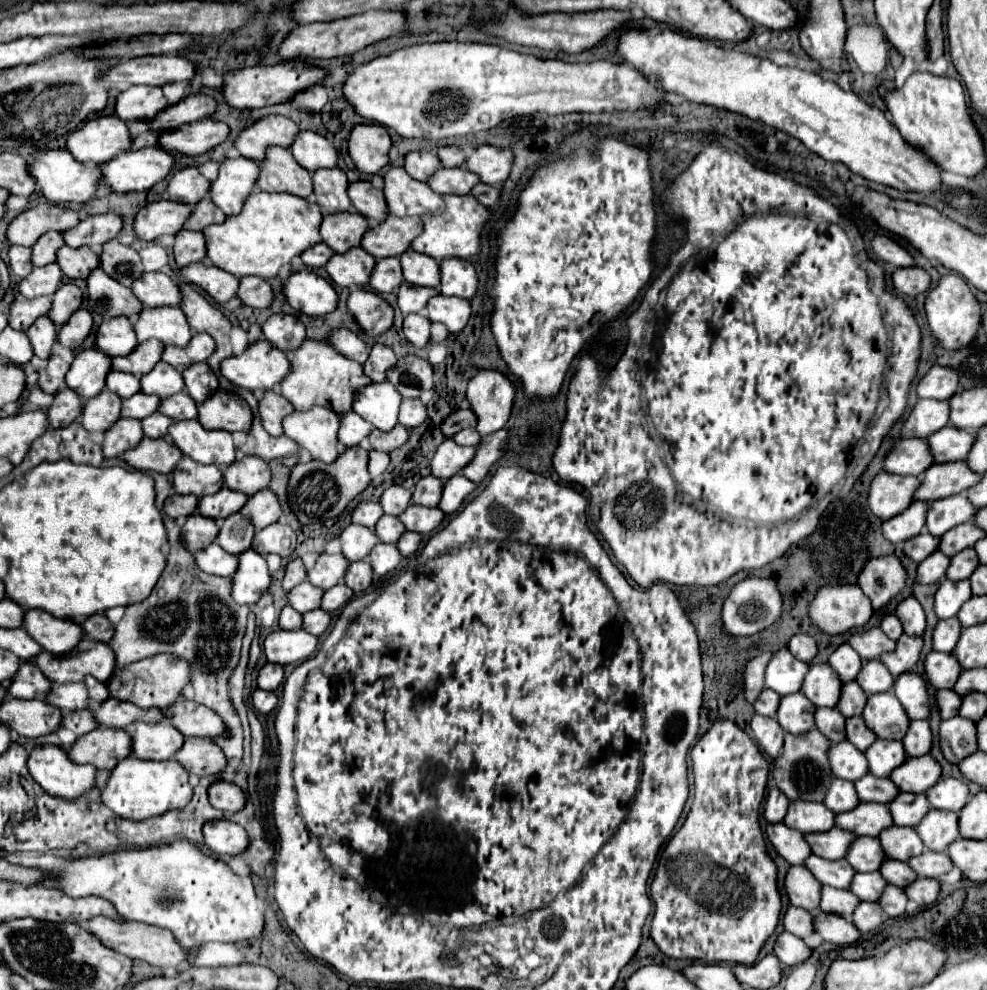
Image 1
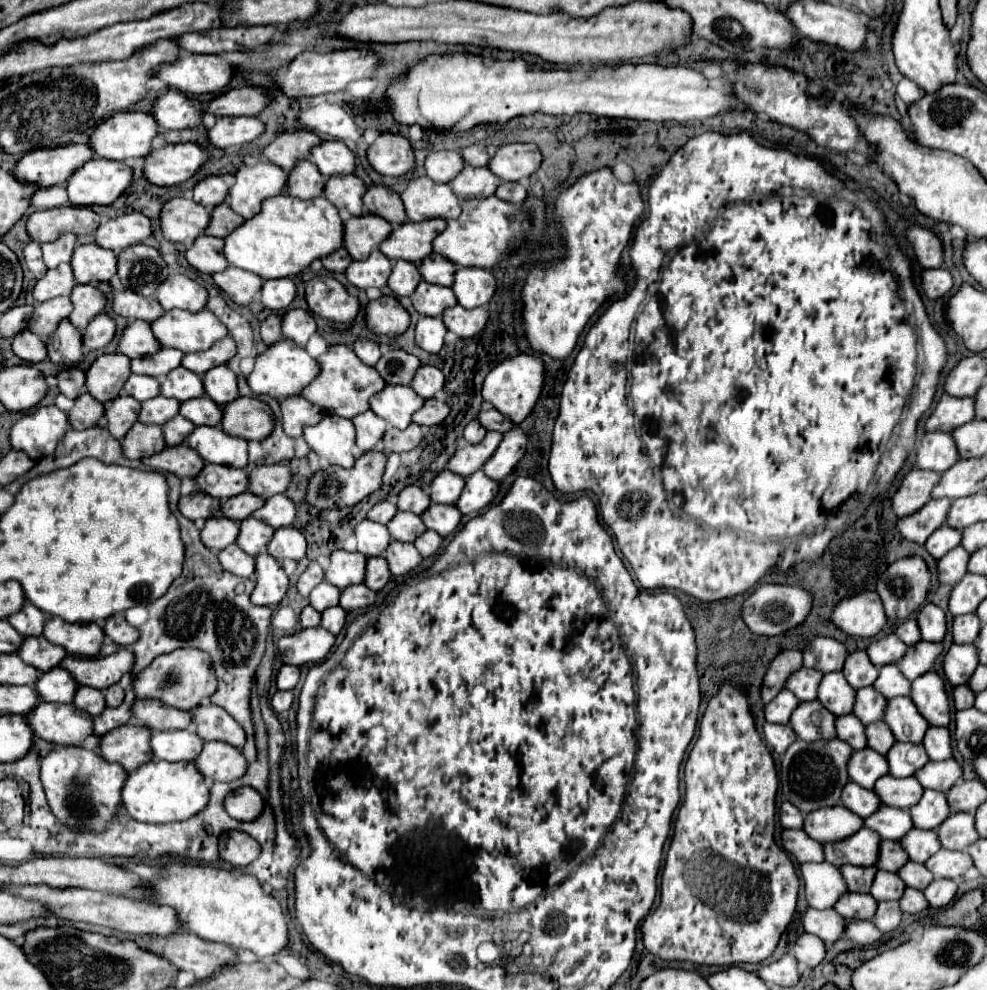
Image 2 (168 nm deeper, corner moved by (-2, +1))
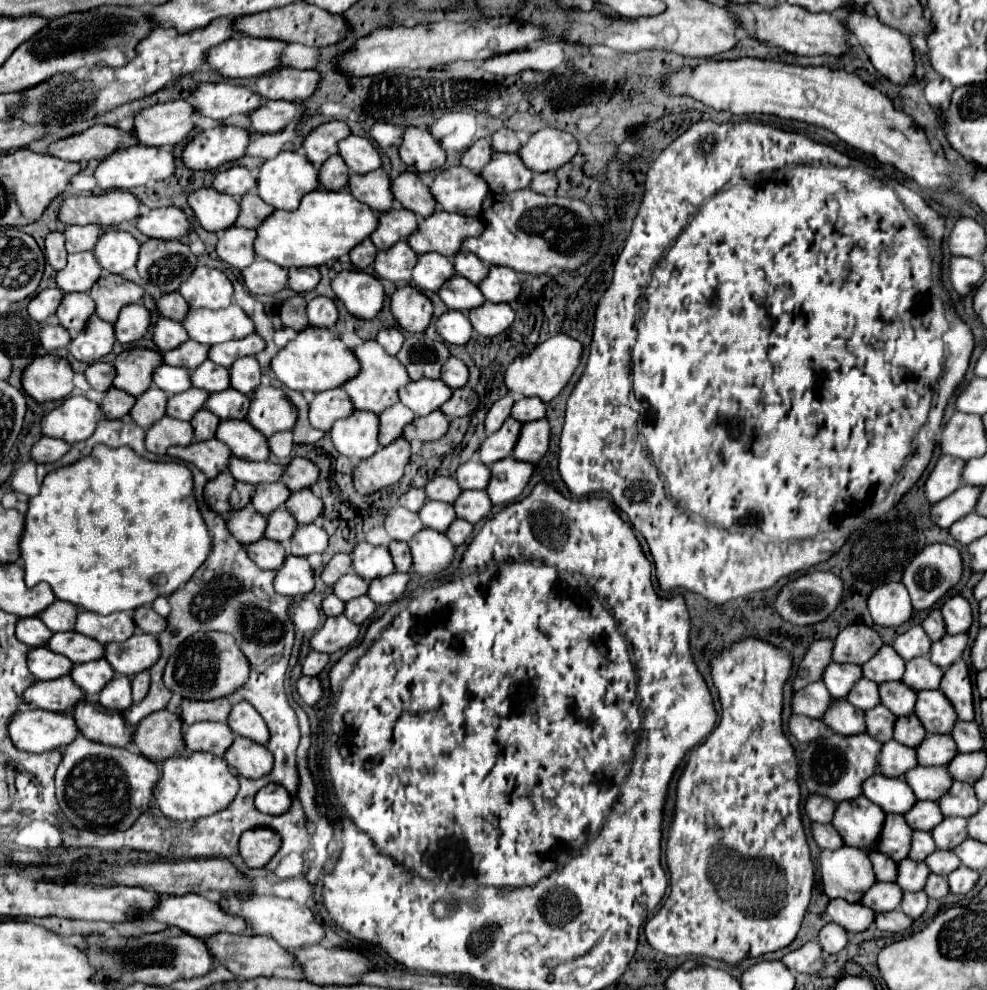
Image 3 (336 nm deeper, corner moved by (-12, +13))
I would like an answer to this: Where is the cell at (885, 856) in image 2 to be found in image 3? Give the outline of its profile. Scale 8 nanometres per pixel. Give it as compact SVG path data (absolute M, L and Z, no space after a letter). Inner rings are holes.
M916 830L912 836L912 850L910 850L910 858L916 862L924 862L926 856L930 856L936 850L936 844L930 836L930 832L920 832Z

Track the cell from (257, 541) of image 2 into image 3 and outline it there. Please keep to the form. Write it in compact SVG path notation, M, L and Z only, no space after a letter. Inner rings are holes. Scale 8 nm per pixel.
M278 508L268 516L268 526L266 526L266 536L276 540L276 542L288 542L296 530L298 522L286 508Z

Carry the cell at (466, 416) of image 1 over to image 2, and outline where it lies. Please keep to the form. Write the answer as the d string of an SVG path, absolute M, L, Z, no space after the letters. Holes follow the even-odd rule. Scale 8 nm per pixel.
M480 410L476 414L476 420L486 428L486 430L498 430L498 432L506 432L512 428L510 420L506 420L500 412L496 410Z

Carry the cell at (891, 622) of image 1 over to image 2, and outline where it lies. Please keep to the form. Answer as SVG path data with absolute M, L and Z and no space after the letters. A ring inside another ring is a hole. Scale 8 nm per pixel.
M908 618L906 622L902 622L896 632L894 632L900 640L904 640L906 644L916 644L920 640L920 630L918 630L918 624L914 618Z

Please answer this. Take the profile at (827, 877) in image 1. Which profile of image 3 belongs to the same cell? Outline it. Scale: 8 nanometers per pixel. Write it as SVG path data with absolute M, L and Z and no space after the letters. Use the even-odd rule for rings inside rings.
M872 852L870 860L874 864L874 872L880 882L894 882L896 880L896 862L890 856L884 856L882 852Z

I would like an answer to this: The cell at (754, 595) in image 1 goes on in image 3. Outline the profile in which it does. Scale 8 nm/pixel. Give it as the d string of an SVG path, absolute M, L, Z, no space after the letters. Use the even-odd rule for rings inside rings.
M812 572L812 574L804 574L804 576L788 582L780 590L778 600L776 600L776 610L784 620L788 620L796 626L812 626L812 624L826 620L838 608L842 594L844 594L844 582L836 574Z

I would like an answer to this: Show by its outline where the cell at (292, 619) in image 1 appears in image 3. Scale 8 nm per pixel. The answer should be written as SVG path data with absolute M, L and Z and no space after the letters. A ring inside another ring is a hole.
M334 594L326 596L326 600L322 602L322 610L326 612L326 616L338 616L344 612L344 602L340 598L336 598Z

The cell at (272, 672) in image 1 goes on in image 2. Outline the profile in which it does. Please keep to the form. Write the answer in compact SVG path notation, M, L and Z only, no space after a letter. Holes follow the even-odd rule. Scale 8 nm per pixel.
M284 664L278 674L276 674L276 686L278 690L292 690L300 680L300 670L298 666L288 666Z

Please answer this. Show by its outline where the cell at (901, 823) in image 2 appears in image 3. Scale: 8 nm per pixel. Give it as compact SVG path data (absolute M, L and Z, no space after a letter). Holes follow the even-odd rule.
M916 802L914 808L908 814L904 814L904 818L914 830L930 832L944 820L944 814L940 812L940 806L936 802Z

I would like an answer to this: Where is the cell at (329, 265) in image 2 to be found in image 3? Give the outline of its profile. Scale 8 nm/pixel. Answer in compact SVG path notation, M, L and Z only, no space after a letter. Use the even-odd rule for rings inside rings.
M366 238L364 242L360 242L352 252L350 252L350 258L352 258L352 264L356 266L356 268L360 268L360 270L364 270L364 268L368 268L368 266L372 266L372 260L376 258L376 246L372 244L372 240L370 238Z

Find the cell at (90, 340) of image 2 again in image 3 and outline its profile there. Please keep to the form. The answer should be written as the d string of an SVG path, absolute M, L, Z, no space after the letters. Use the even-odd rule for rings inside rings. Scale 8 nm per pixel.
M144 304L124 306L114 324L116 338L120 344L132 344L142 340L150 326L152 326L152 314Z

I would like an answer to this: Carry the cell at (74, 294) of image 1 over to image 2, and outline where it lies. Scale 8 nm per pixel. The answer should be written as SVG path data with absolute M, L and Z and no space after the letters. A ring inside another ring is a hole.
M76 284L74 292L70 294L70 300L74 304L72 314L68 316L68 320L82 332L88 322L102 312L104 304L106 304L106 296L90 284Z

